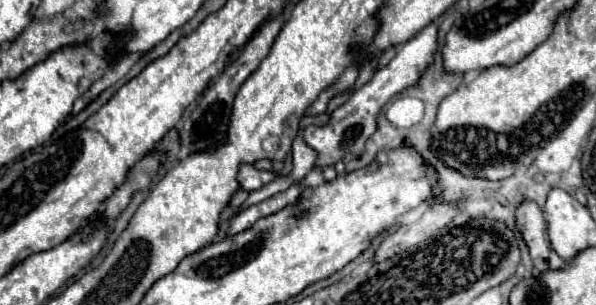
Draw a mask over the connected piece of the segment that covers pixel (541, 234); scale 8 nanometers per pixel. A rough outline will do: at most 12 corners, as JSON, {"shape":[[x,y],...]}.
{"shape":[[520,201],[514,217],[540,271],[566,267],[550,245],[544,213]]}

